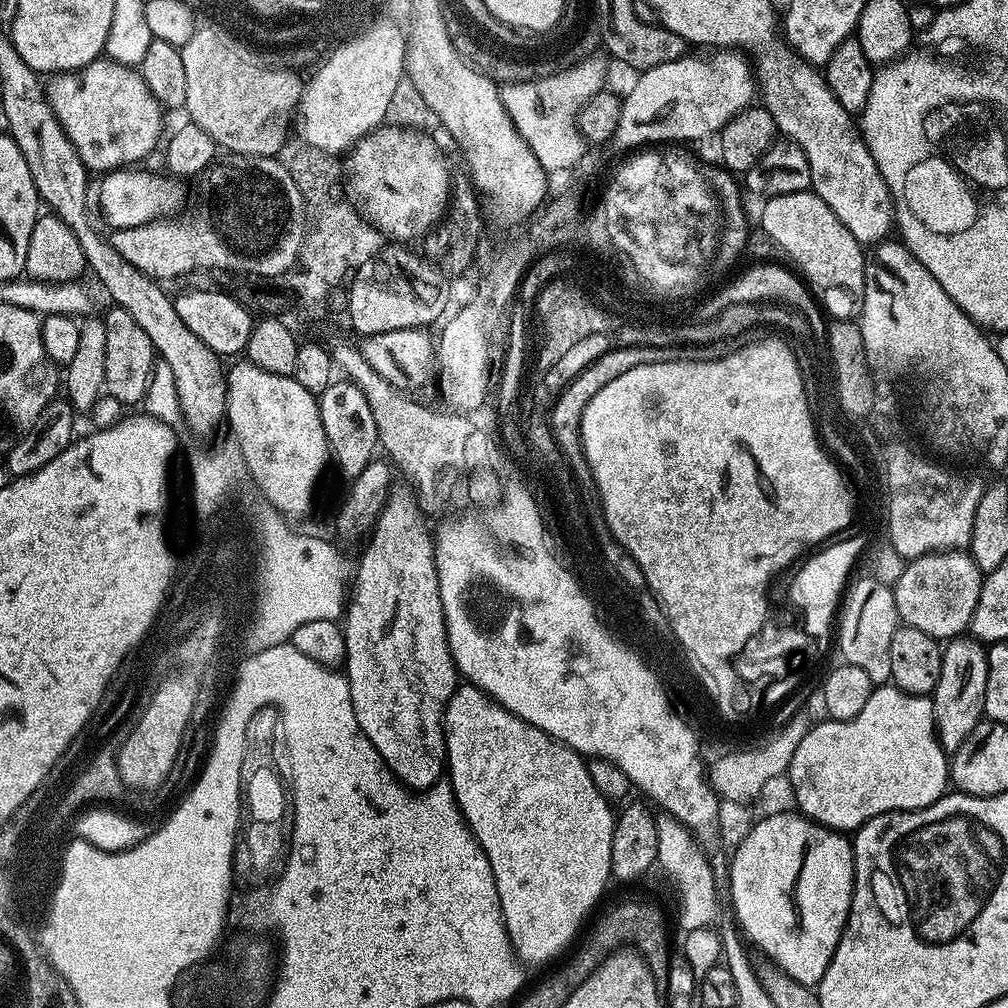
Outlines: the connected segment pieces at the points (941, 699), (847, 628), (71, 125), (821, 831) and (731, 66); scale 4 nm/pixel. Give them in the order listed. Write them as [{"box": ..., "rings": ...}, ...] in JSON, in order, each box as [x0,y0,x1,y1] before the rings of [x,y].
[{"box":[930,634,988,754],"rings":[[[961,634],[945,643],[942,651],[942,674],[936,689],[930,693],[932,713],[936,719],[936,731],[940,747],[951,754],[962,746],[966,734],[978,726],[984,716],[984,691],[988,681],[988,654],[981,641],[968,634]]]},{"box":[838,578,900,686],"rings":[[[864,578],[856,585],[853,583],[847,589],[842,600],[842,607],[838,612],[838,626],[840,622],[840,652],[843,663],[859,666],[874,686],[884,686],[892,679],[890,674],[890,638],[894,638],[900,624],[900,615],[896,609],[896,593],[891,587],[871,578]]]},{"box":[46,58,165,174],"rings":[[[97,58],[88,64],[81,72],[61,72],[51,77],[52,81],[47,81],[46,93],[50,106],[53,107],[54,114],[57,115],[59,121],[62,122],[62,127],[69,136],[70,142],[77,147],[77,152],[81,156],[82,162],[85,164],[89,173],[102,172],[100,174],[109,174],[120,168],[139,165],[139,160],[144,160],[156,148],[156,143],[160,140],[160,131],[164,128],[165,109],[161,107],[159,101],[156,100],[154,94],[149,88],[149,81],[135,67],[127,64],[119,64],[117,60],[109,60],[107,58]]]},{"box":[730,810,856,986],"rings":[[[793,810],[774,814],[764,819],[757,819],[745,840],[738,846],[736,852],[730,856],[730,862],[732,862],[732,908],[736,911],[734,919],[739,931],[748,940],[749,938],[752,939],[764,951],[763,955],[771,959],[772,963],[779,966],[786,974],[790,974],[790,978],[809,986],[819,985],[821,978],[826,974],[826,970],[836,953],[838,942],[844,933],[844,928],[848,924],[848,915],[852,905],[852,891],[856,881],[856,863],[852,857],[852,840],[844,836],[847,835],[843,831],[826,828],[823,824],[817,824],[816,821],[808,819],[799,811]]]},{"box":[611,50,758,154],"rings":[[[720,50],[709,60],[699,60],[692,55],[686,54],[683,59],[674,62],[662,62],[662,66],[654,66],[635,77],[632,89],[623,93],[620,102],[622,115],[618,118],[618,130],[614,130],[612,135],[611,147],[621,148],[621,153],[628,154],[645,146],[668,146],[671,140],[715,137],[735,115],[753,103],[758,92],[754,74],[749,63],[737,51]]]}]

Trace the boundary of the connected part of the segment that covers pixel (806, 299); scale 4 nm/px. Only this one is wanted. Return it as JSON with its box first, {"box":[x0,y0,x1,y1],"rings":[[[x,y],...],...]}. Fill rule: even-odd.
{"box":[695,264,826,338],"rings":[[[754,264],[734,277],[728,284],[708,297],[702,303],[695,319],[699,323],[715,320],[723,309],[733,303],[767,303],[775,302],[795,308],[801,315],[804,315],[810,322],[813,332],[817,338],[823,337],[826,332],[826,320],[821,307],[815,302],[808,286],[801,280],[799,275],[793,274],[778,264]]]}

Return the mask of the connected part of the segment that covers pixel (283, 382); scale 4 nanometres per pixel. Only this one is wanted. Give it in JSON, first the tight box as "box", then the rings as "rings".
{"box":[226,362,328,512],"rings":[[[241,362],[226,372],[228,381],[227,427],[232,427],[234,443],[241,447],[249,472],[276,505],[300,512],[308,503],[308,492],[324,464],[328,439],[317,397],[298,386],[292,376],[270,374],[258,366]]]}

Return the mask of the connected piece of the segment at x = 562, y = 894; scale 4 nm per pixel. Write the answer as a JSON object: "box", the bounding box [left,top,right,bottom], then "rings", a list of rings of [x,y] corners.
{"box":[444,682,616,965],"rings":[[[464,682],[457,687],[456,693],[450,698],[450,702],[444,707],[444,751],[446,753],[446,776],[452,786],[452,792],[460,807],[460,813],[472,831],[472,836],[482,846],[486,858],[490,862],[490,870],[494,870],[494,880],[498,886],[500,909],[504,915],[504,925],[508,931],[508,937],[512,943],[512,950],[525,965],[544,964],[552,960],[572,939],[580,927],[585,927],[584,919],[588,911],[600,900],[608,880],[612,876],[612,835],[616,825],[614,808],[609,801],[590,782],[590,774],[585,757],[572,748],[551,738],[541,729],[526,723],[514,713],[508,712],[500,704],[497,704],[491,696],[483,692],[475,685]]]}

